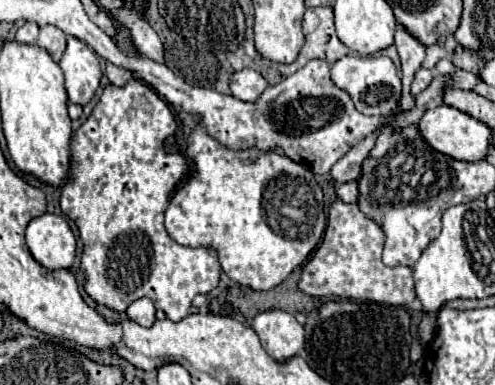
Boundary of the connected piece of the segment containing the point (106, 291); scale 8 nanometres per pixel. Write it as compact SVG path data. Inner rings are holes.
M131 78L121 88L107 84L93 112L73 136L73 182L65 184L61 190L61 210L75 220L83 240L81 272L85 274L85 292L97 304L111 310L125 312L133 300L145 296L153 300L155 308L163 310L169 320L183 320L189 316L191 300L197 294L209 294L219 282L221 266L217 252L209 246L181 246L171 240L163 226L169 196L191 170L189 160L183 154L167 154L163 150L163 140L173 134L175 128L177 122L167 102L145 82Z

